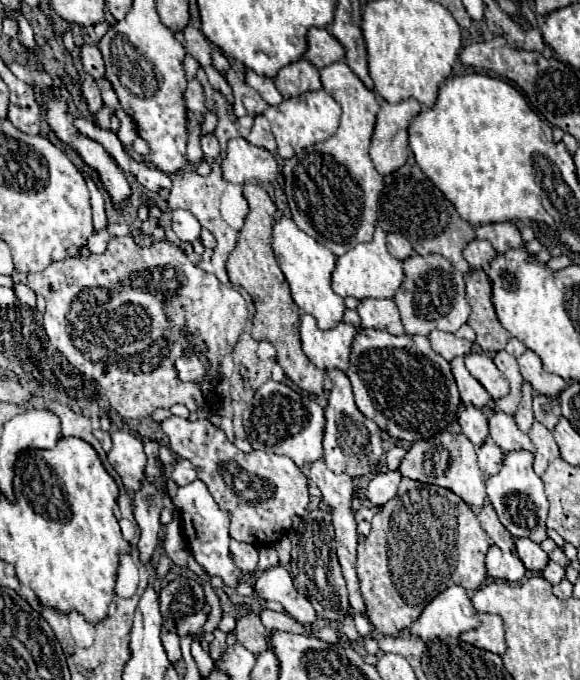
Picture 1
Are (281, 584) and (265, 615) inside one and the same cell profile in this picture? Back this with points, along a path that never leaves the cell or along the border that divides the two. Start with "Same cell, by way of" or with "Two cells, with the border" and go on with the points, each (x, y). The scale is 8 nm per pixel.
Two cells, with the border (285, 613), (289, 614), (292, 618), (294, 618), (294, 620), (300, 622), (300, 624), (314, 628)

